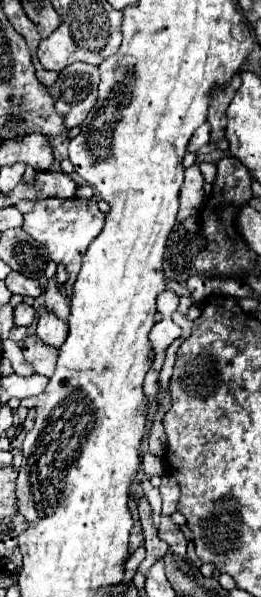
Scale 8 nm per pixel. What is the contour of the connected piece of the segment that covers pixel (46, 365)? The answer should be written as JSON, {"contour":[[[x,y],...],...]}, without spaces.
{"contour":[[[36,334],[26,336],[24,342],[22,342],[22,348],[24,348],[26,360],[34,366],[36,374],[42,374],[42,376],[48,376],[48,378],[54,376],[58,348],[44,344]]]}

